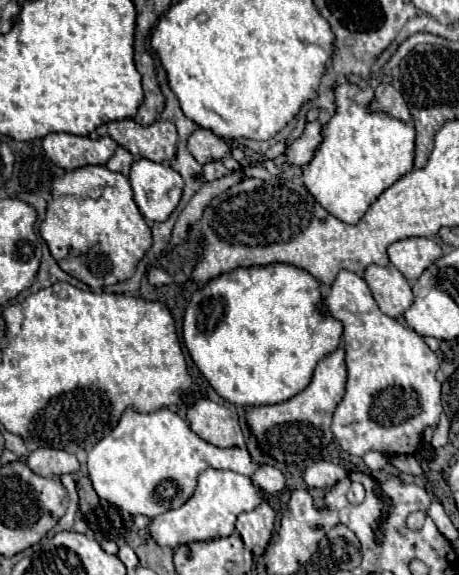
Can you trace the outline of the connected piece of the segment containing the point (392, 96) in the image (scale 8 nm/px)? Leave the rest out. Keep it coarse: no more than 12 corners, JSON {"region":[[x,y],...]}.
{"region":[[381,82],[375,88],[377,108],[411,122],[401,92]]}

